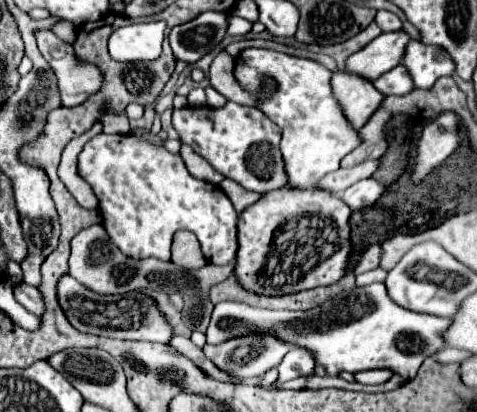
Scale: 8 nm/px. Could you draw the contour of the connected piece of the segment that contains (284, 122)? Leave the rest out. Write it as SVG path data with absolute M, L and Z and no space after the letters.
M244 49L236 57L234 75L248 91L258 91L262 87L262 75L270 75L278 81L274 97L262 101L258 109L282 129L280 151L284 153L290 187L314 187L326 173L336 171L340 161L362 143L360 133L350 125L340 103L332 95L332 73L318 61L270 49Z

